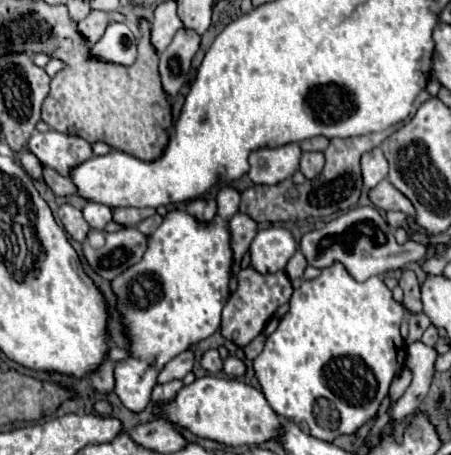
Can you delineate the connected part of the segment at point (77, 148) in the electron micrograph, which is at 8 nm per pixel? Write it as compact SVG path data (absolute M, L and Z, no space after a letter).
M36 131L30 141L28 149L38 157L44 167L58 171L60 175L68 177L74 167L94 157L92 145L76 135L66 135L60 131Z

